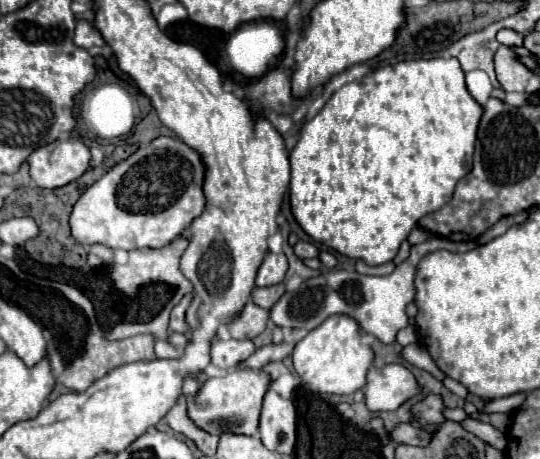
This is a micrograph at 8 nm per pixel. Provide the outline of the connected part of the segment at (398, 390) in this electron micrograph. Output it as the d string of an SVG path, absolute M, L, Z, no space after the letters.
M386 364L384 368L370 368L366 376L366 408L370 412L396 410L402 402L418 392L412 372L402 364Z

